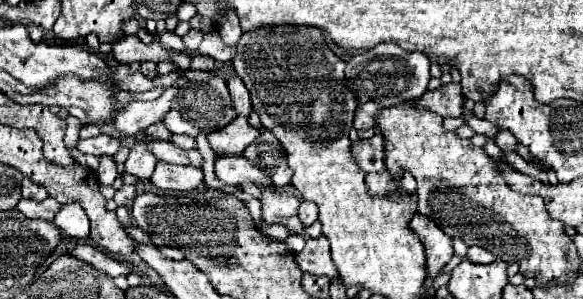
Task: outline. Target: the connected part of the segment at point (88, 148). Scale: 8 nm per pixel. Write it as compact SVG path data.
M98 134L88 140L80 140L80 150L84 154L94 154L94 156L114 156L120 148L120 140L108 134Z

